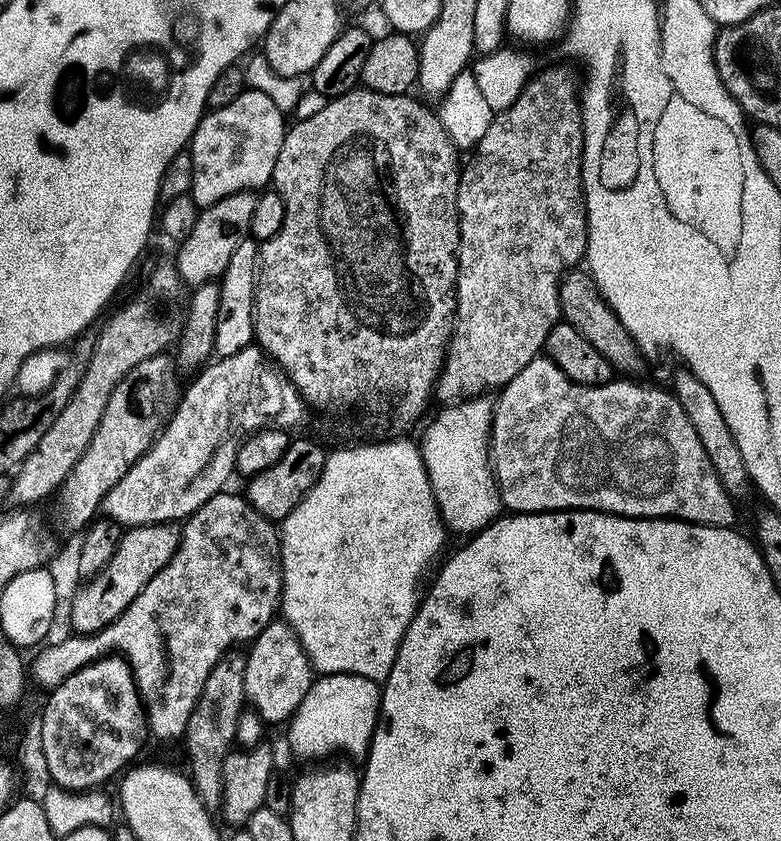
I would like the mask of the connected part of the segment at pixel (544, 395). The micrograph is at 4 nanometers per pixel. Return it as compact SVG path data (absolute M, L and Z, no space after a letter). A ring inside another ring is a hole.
M541 354L533 358L530 362L526 362L526 366L522 366L522 370L518 370L518 374L514 374L514 378L510 378L510 382L499 389L498 395L495 397L494 407L492 410L492 436L488 439L488 459L492 461L492 474L496 478L496 489L500 491L501 505L509 513L527 514L529 512L555 512L557 510L591 510L593 512L610 512L613 516L630 516L633 518L667 518L669 520L689 520L691 524L709 524L712 528L727 528L735 525L736 508L733 497L729 496L727 490L722 486L722 482L718 478L718 474L714 470L714 466L710 462L710 458L706 454L706 450L702 446L702 442L698 438L698 434L694 434L694 426L690 426L690 422L686 418L686 410L682 410L682 406L678 402L676 395L667 387L655 388L652 384L639 384L640 380L636 378L614 378L608 384L602 386L582 386L578 382L574 382L570 378L566 378L566 374L562 374L562 370L558 370L558 366L546 354Z

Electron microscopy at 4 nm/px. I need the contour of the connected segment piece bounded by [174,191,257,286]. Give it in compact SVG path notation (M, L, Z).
M255 191L230 194L218 202L214 202L209 208L202 208L198 214L198 222L194 222L194 230L186 234L184 240L179 241L174 257L174 263L178 274L183 278L185 285L195 286L209 282L219 281L223 276L230 257L238 242L249 239L252 228L252 219L256 216Z

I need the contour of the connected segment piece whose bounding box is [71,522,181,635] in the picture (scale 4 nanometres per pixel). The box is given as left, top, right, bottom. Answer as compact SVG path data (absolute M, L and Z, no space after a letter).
M174 522L143 524L127 529L107 566L84 585L72 599L71 624L79 635L88 635L112 624L145 588L147 582L173 557L180 545L181 527Z

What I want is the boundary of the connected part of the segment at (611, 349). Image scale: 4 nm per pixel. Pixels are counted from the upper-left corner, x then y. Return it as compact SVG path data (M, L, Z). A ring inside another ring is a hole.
M582 268L569 269L561 277L559 304L563 321L574 326L584 338L589 339L615 371L624 376L642 375L640 373L645 370L647 359L608 302L601 298L601 292L598 291L590 272Z

